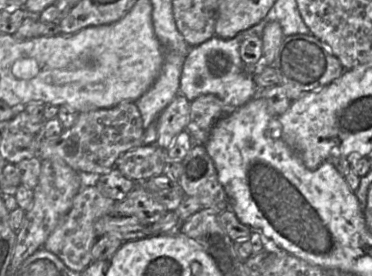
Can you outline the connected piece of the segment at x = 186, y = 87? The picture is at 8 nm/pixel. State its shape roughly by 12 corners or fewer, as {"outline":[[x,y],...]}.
{"outline":[[265,18],[231,39],[191,47],[179,93],[213,94],[241,107],[260,89],[240,44],[261,37]]}

